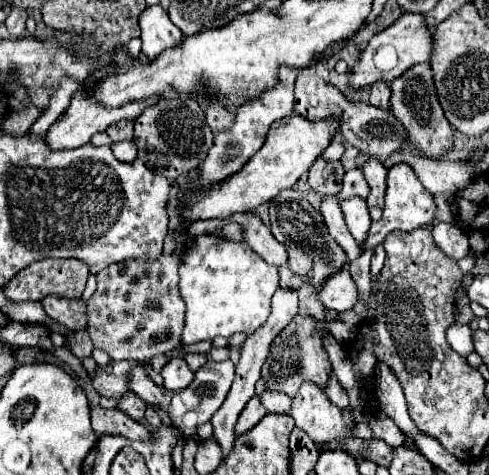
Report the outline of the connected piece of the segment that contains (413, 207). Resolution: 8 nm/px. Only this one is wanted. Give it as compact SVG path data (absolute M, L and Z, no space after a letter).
M396 163L388 171L388 189L386 189L382 221L372 223L372 229L368 235L368 249L382 243L390 231L412 231L412 229L418 229L424 225L434 225L434 221L436 221L434 195L422 187L418 175L414 173L414 169L408 163Z

